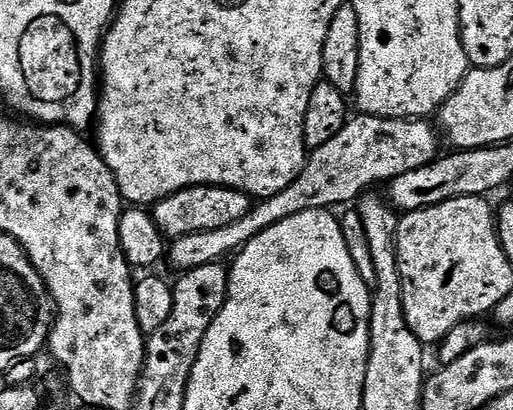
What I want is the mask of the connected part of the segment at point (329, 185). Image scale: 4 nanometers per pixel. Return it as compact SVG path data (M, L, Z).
M349 116L342 131L338 131L338 135L330 139L330 143L307 154L298 179L294 179L290 187L278 191L278 195L257 200L248 213L238 219L238 223L229 223L227 227L218 227L214 231L198 231L194 235L175 238L170 245L173 263L177 265L177 270L187 271L206 263L223 262L227 253L235 254L246 243L250 243L250 239L266 231L266 227L274 227L274 223L290 219L290 215L298 215L311 209L331 210L336 207L332 205L344 205L352 200L355 202L376 187L372 185L379 181L387 183L398 175L406 175L406 171L418 171L418 167L426 167L426 163L435 161L441 152L440 141L442 145L441 134L432 123L428 119Z

